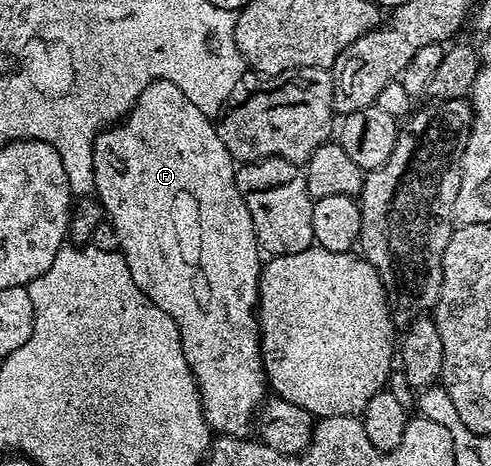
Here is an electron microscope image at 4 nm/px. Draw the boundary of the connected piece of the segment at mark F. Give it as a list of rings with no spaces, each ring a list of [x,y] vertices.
[[[157,79],[145,87],[121,121],[99,131],[92,149],[92,169],[93,194],[102,204],[112,229],[116,229],[132,281],[176,321],[184,357],[194,370],[211,432],[245,436],[268,395],[256,314],[258,274],[264,259],[248,205],[244,205],[240,189],[236,189],[236,161],[224,149],[217,126],[172,81]]]

